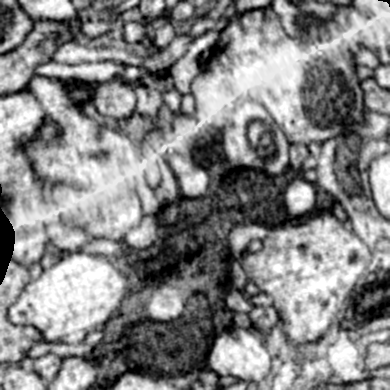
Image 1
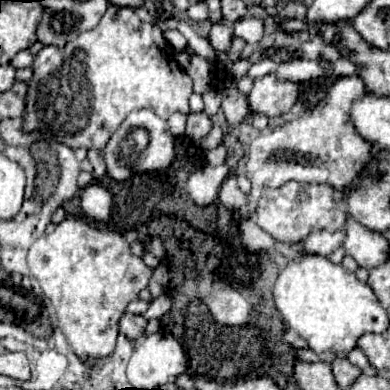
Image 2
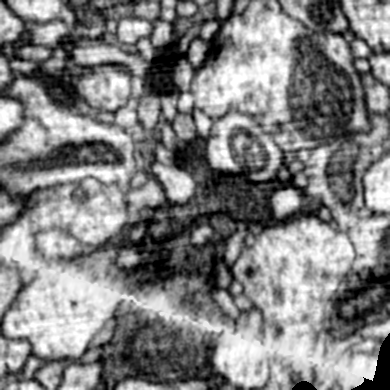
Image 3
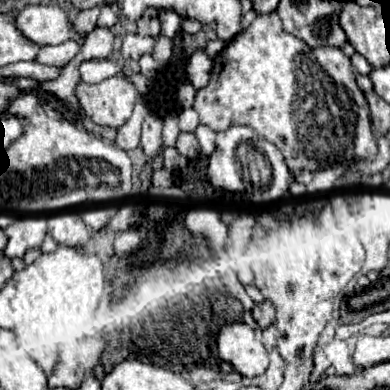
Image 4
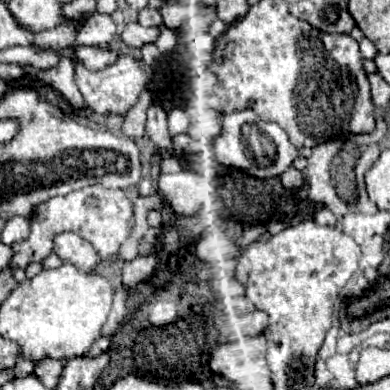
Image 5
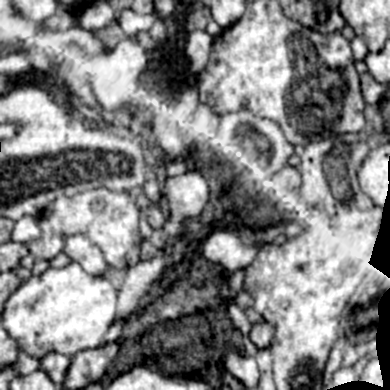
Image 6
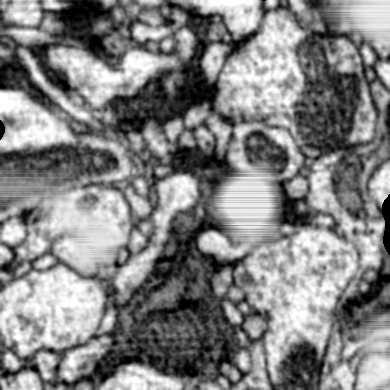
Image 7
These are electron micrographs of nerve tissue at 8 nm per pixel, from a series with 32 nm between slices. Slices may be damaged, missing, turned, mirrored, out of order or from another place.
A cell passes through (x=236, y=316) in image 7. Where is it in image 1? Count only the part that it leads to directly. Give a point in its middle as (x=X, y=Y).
(x=235, y=300)

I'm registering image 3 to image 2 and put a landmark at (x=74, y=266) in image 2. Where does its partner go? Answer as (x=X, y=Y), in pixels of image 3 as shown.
(x=307, y=261)

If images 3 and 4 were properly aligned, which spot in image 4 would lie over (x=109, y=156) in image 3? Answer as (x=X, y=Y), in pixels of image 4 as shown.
(x=109, y=178)

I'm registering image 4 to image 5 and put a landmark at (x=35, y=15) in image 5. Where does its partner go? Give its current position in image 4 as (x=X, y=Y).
(x=39, y=34)

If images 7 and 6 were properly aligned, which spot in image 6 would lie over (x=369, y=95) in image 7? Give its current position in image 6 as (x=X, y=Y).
(x=359, y=86)

